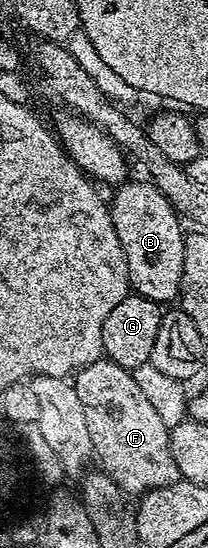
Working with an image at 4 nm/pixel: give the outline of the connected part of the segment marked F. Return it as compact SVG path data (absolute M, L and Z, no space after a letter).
M104 356L78 371L74 375L73 385L85 408L85 424L89 424L91 449L97 462L99 458L103 465L100 466L102 473L119 483L128 495L142 496L148 490L171 486L180 481L180 477L173 460L169 430L131 373Z

